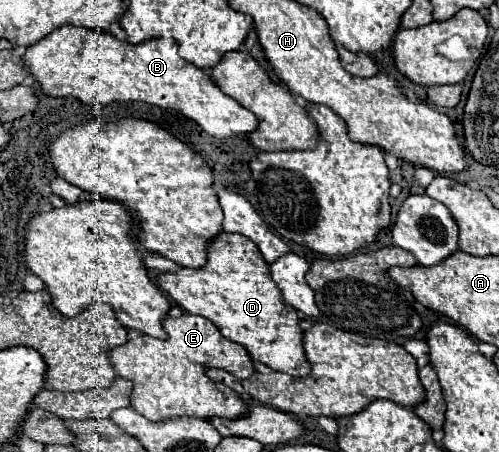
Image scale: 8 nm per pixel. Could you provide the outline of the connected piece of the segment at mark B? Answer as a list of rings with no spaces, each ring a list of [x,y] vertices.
[[[64,25],[62,29],[54,29],[50,37],[38,41],[38,45],[30,45],[24,53],[24,65],[40,83],[42,91],[52,97],[72,95],[84,103],[96,105],[108,105],[112,101],[144,101],[182,113],[214,137],[246,135],[258,125],[258,119],[232,97],[222,93],[206,71],[182,59],[176,41],[170,37],[156,37],[142,45],[132,45],[116,39],[112,33]]]

